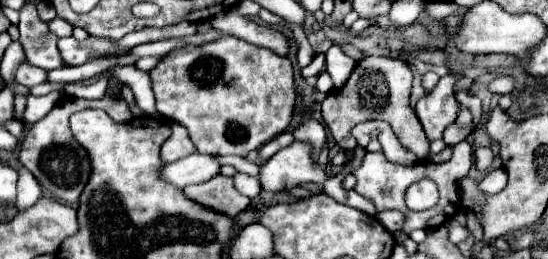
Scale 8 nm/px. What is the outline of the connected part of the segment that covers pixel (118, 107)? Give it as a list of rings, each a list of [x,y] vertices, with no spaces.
[[[108,92],[100,100],[84,100],[84,98],[74,98],[74,96],[62,96],[60,102],[48,112],[46,118],[40,122],[32,124],[20,144],[20,162],[34,174],[34,178],[40,182],[40,186],[58,202],[74,204],[78,202],[84,186],[88,184],[90,178],[90,158],[88,152],[76,142],[76,138],[70,132],[68,118],[74,112],[88,110],[88,108],[102,109],[108,112],[116,122],[128,122],[132,120],[132,112],[128,110],[128,104],[124,102],[122,96]]]

